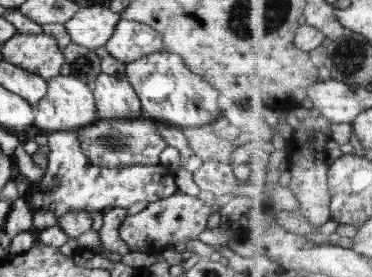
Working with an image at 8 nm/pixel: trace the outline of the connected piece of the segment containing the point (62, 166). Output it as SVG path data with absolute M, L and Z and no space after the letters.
M50 132L47 136L48 148L48 163L45 169L44 176L37 183L34 183L34 188L26 194L26 201L32 207L32 211L51 211L57 219L66 214L68 211L101 211L109 206L110 208L129 208L136 202L156 202L158 199L165 199L167 196L172 196L178 192L177 184L175 183L175 173L171 169L167 169L163 165L132 165L120 168L106 168L93 165L88 157L80 149L80 140L78 140L79 132Z

